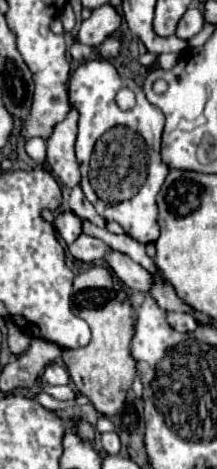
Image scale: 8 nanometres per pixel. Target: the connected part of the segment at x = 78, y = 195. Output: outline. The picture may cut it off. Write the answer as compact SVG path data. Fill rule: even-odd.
M80 186L72 188L72 192L70 192L70 208L72 208L72 212L78 214L82 220L90 220L90 222L96 224L96 226L104 226L104 224L106 224L106 220L96 214L94 206L90 206L90 200L82 194L82 188L80 188Z

